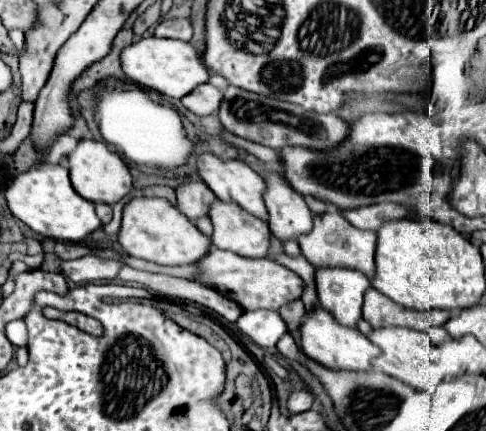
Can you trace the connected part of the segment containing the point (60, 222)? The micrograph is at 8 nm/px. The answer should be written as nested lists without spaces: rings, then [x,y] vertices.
[[[39,162],[39,166],[33,166],[33,170],[19,174],[5,192],[5,198],[13,216],[25,222],[33,232],[41,234],[43,238],[79,244],[101,228],[101,220],[95,214],[93,202],[81,198],[75,192],[69,180],[69,170],[59,164]]]

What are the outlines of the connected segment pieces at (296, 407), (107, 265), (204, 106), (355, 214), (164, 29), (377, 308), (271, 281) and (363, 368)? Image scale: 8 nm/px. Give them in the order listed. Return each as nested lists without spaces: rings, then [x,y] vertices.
[[[297,390],[297,392],[293,392],[293,394],[289,396],[287,408],[289,408],[289,412],[293,412],[293,414],[305,412],[305,410],[309,410],[311,406],[313,406],[313,396],[311,396],[311,392]]]
[[[93,254],[69,260],[61,264],[61,272],[65,278],[69,278],[75,284],[87,284],[95,280],[113,280],[119,272],[121,262],[117,260],[101,260]]]
[[[199,84],[193,92],[189,92],[187,96],[183,96],[181,102],[193,114],[205,116],[205,114],[217,112],[217,106],[221,102],[221,92],[217,88],[213,88],[211,84]]]
[[[369,206],[363,210],[349,210],[349,214],[345,214],[345,218],[361,230],[371,230],[377,232],[385,222],[389,220],[397,220],[397,218],[405,218],[409,214],[409,210],[405,210],[403,206]]]
[[[165,18],[155,28],[155,36],[159,36],[159,38],[175,38],[175,40],[189,42],[191,34],[193,34],[193,30],[191,30],[189,18]]]
[[[369,288],[365,292],[363,300],[363,318],[373,326],[373,328],[387,328],[387,326],[407,326],[413,330],[425,330],[429,326],[443,326],[445,320],[449,318],[449,312],[443,310],[427,310],[427,312],[417,312],[403,308],[389,300],[385,294],[377,292],[375,288]]]
[[[211,246],[211,250],[199,262],[195,262],[195,268],[197,274],[193,282],[217,290],[219,294],[237,302],[243,310],[257,310],[257,308],[279,310],[281,306],[301,298],[301,290],[303,290],[301,278],[293,274],[289,268],[277,264],[275,260],[271,258],[251,260],[233,252],[219,250],[215,246]]]
[[[321,306],[307,314],[307,320],[301,324],[301,346],[307,358],[329,370],[351,370],[351,372],[371,372],[373,360],[381,354],[381,350],[365,338],[355,328],[345,328],[337,324]]]

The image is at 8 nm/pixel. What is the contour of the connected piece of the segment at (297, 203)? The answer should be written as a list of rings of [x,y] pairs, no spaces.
[[[269,172],[265,204],[269,210],[271,234],[281,242],[297,240],[301,234],[309,234],[313,228],[313,214],[307,208],[305,200],[299,194],[293,194],[281,178],[275,178],[277,172]]]

